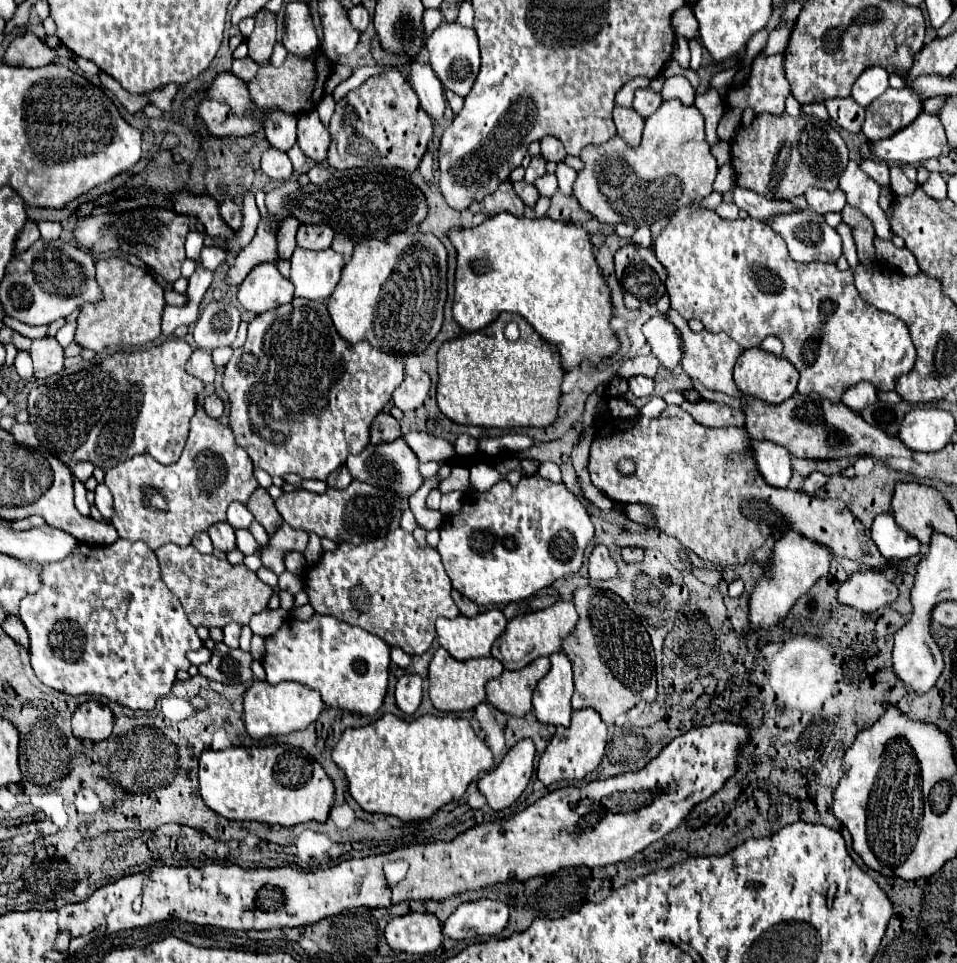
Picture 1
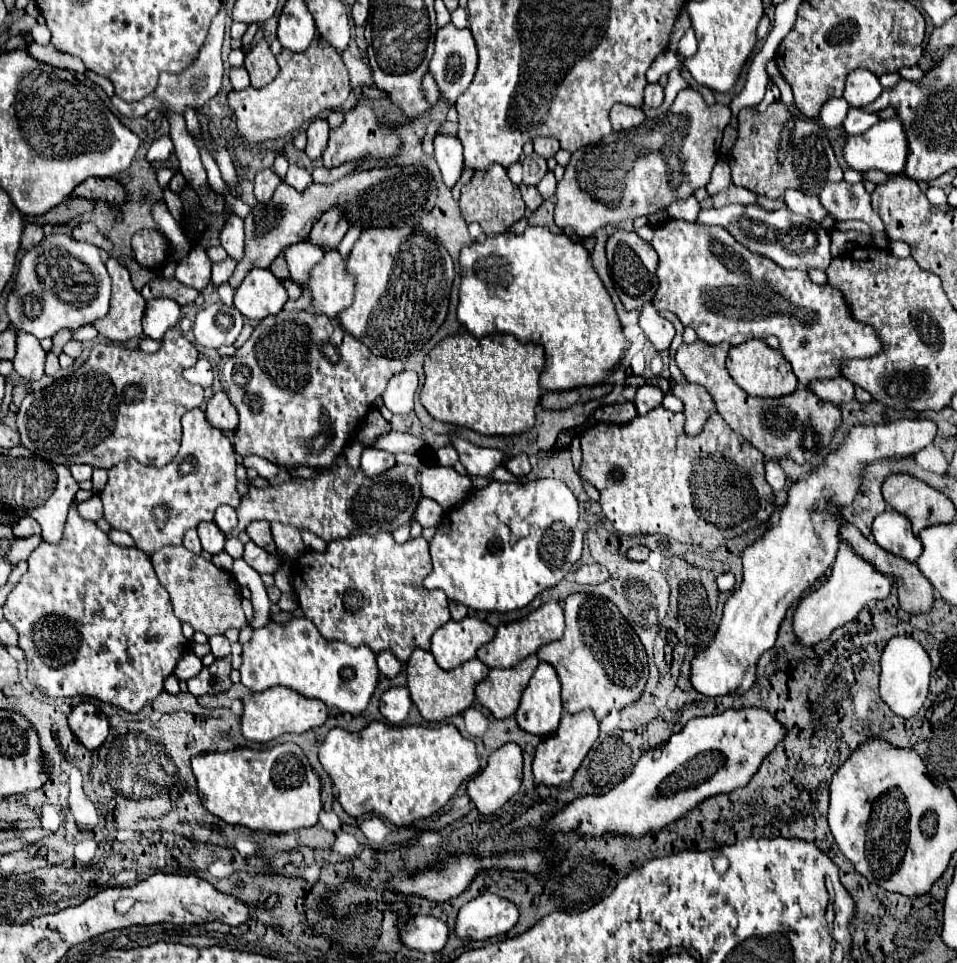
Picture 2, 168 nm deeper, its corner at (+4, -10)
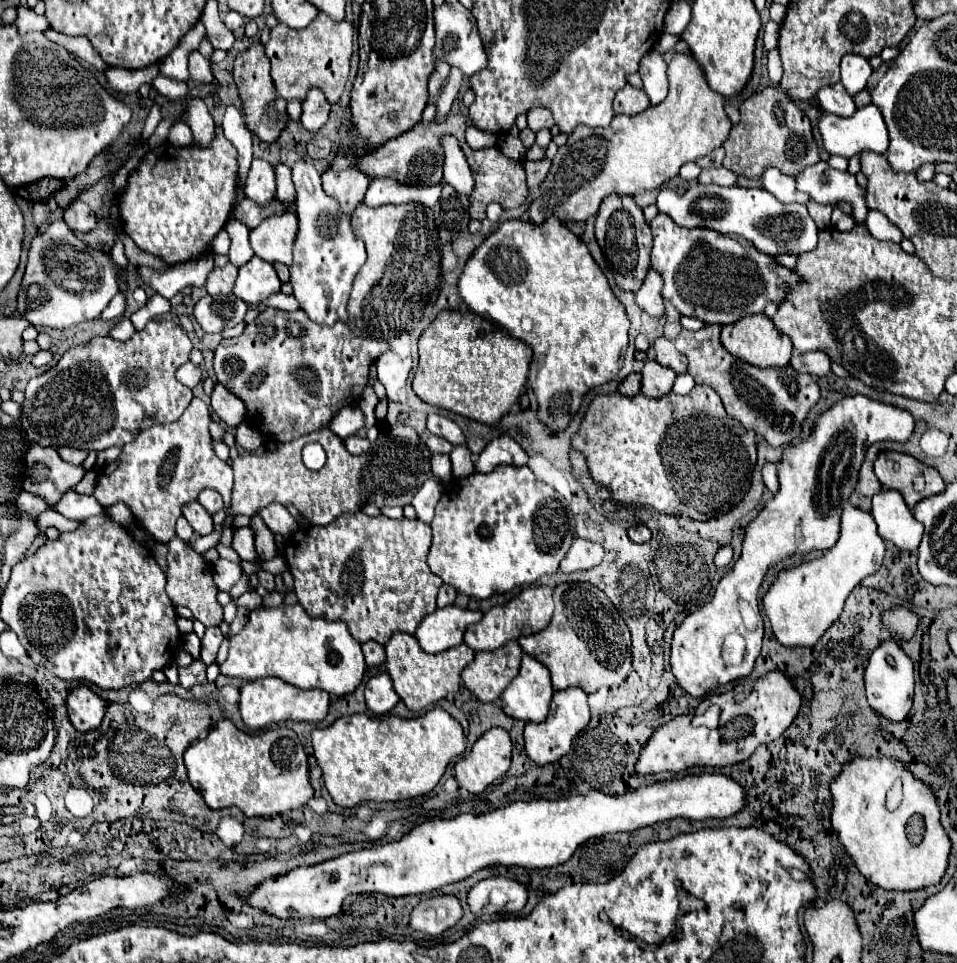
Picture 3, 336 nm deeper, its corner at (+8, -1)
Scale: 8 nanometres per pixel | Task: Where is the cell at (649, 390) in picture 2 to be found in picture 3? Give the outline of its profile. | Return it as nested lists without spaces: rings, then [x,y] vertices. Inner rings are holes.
[[[645,362],[645,368],[641,374],[647,374],[647,388],[653,388],[655,398],[669,394],[677,376],[671,368],[661,366],[659,362]]]

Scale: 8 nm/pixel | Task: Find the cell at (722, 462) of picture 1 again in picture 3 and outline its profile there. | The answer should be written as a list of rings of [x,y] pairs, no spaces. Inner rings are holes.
[[[695,386],[687,396],[679,396],[675,392],[669,392],[663,398],[649,398],[645,394],[637,394],[637,396],[629,398],[629,396],[623,396],[619,392],[615,392],[615,394],[601,394],[601,396],[597,396],[591,402],[589,412],[585,414],[585,418],[581,422],[581,428],[575,434],[575,438],[573,438],[573,448],[581,450],[587,456],[593,480],[597,484],[605,486],[607,490],[611,490],[613,500],[617,500],[621,504],[649,504],[649,506],[657,508],[659,512],[675,514],[675,516],[687,514],[693,520],[707,520],[709,516],[725,514],[733,504],[737,504],[737,500],[741,500],[741,496],[745,496],[745,492],[749,488],[753,464],[757,460],[757,436],[755,436],[755,432],[743,428],[741,422],[737,422],[735,418],[729,418],[725,408],[723,408],[723,404],[721,404],[721,398],[709,386]]]

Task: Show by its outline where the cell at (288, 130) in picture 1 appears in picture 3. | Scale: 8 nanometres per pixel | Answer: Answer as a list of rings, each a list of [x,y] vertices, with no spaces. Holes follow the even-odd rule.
[[[279,164],[275,168],[275,176],[277,176],[277,194],[275,200],[283,202],[285,206],[295,202],[295,184],[291,178],[291,168],[285,164]]]

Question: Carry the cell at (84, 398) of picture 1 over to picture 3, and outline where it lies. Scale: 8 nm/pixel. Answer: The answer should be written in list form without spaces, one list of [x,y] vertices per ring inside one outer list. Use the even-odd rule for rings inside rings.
[[[151,320],[141,332],[135,332],[127,342],[109,336],[97,336],[89,344],[69,348],[59,362],[45,374],[29,380],[23,402],[21,430],[29,442],[39,446],[71,446],[81,450],[107,450],[133,442],[135,436],[151,424],[165,424],[177,420],[189,406],[193,394],[175,378],[175,370],[189,360],[193,344],[185,330],[171,320]]]

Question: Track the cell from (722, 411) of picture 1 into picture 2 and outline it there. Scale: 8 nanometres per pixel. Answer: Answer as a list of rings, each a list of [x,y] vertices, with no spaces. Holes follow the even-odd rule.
[[[671,379],[671,383],[673,383],[673,395],[677,395],[681,401],[683,401],[683,415],[685,415],[685,433],[689,435],[689,437],[695,437],[695,435],[699,435],[701,431],[703,431],[703,427],[705,427],[705,423],[709,421],[709,417],[713,415],[713,413],[717,413],[717,407],[715,407],[715,401],[711,399],[711,395],[705,391],[705,389],[701,389],[699,385],[693,385],[693,383],[683,383],[683,385],[679,385],[679,383],[675,383],[673,379]]]

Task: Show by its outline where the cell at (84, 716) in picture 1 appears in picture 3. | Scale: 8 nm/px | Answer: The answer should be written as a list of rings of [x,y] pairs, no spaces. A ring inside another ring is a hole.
[[[77,686],[67,696],[67,714],[79,732],[95,730],[105,716],[105,700],[91,692],[87,686]]]

